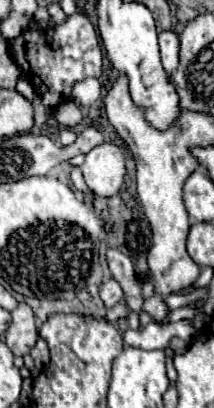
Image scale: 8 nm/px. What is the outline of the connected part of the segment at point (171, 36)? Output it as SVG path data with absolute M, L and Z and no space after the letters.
M164 31L158 35L160 41L160 57L162 57L162 67L172 73L178 63L180 63L180 39L174 31Z

